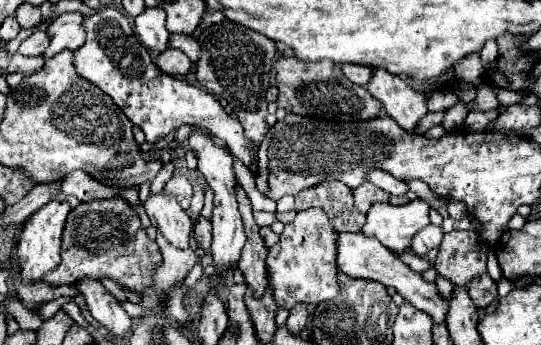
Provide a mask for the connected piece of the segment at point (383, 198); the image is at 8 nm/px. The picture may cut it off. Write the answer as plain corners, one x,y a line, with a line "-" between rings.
363,182
359,188
355,188
355,206
359,212
367,212
375,202
389,202
389,194
381,192
381,188
369,182

